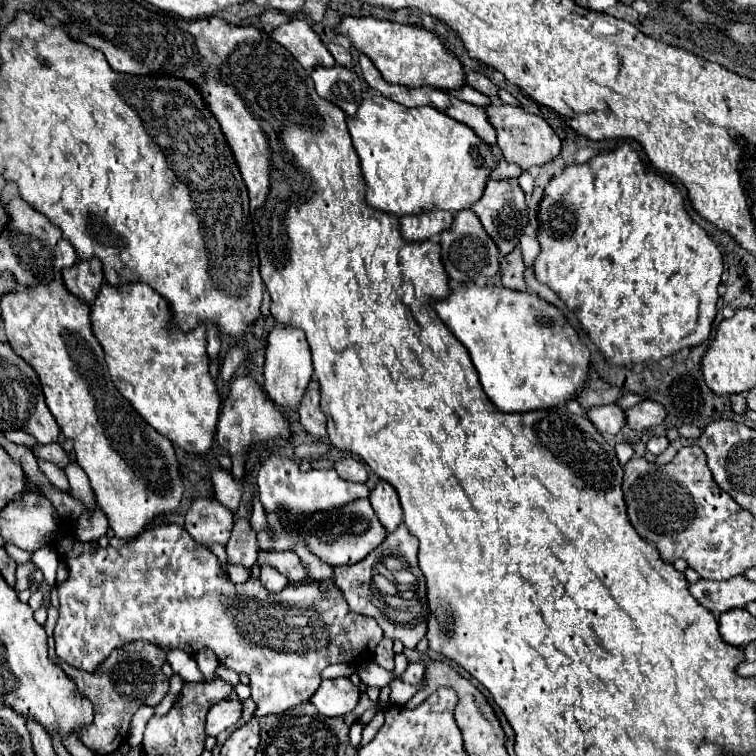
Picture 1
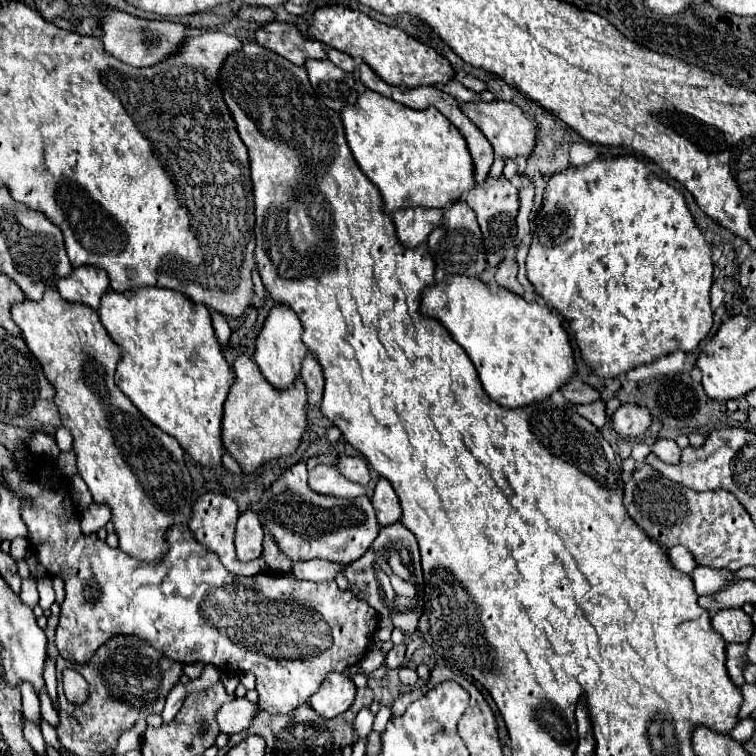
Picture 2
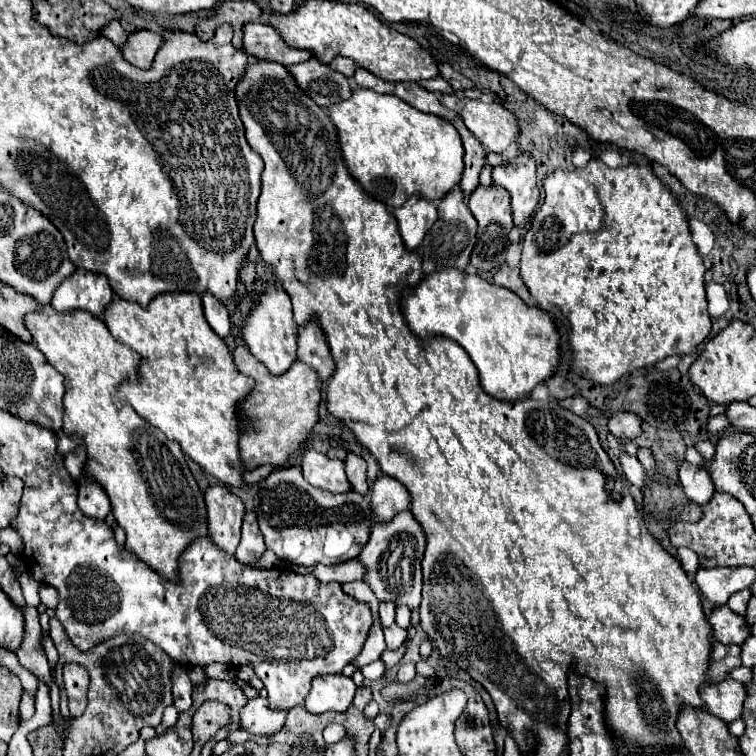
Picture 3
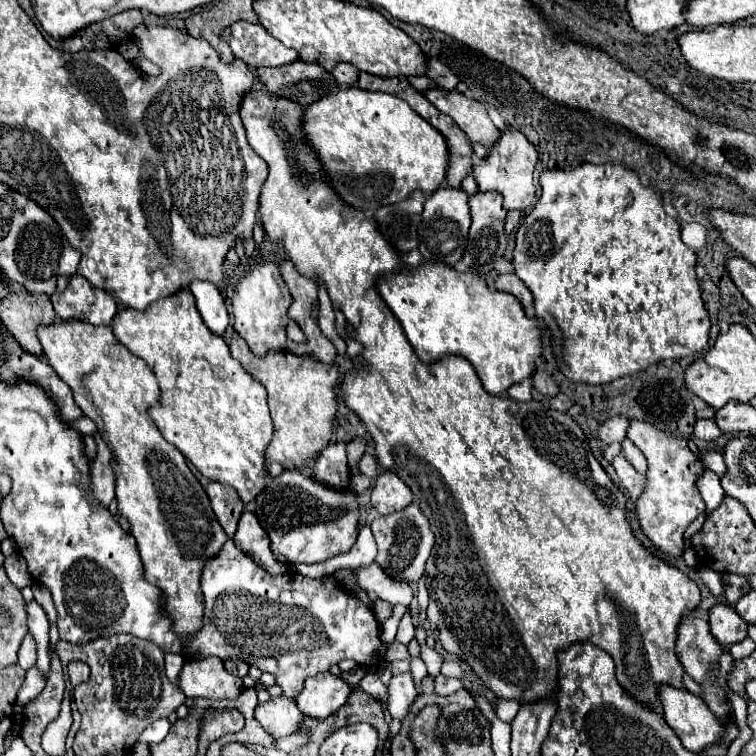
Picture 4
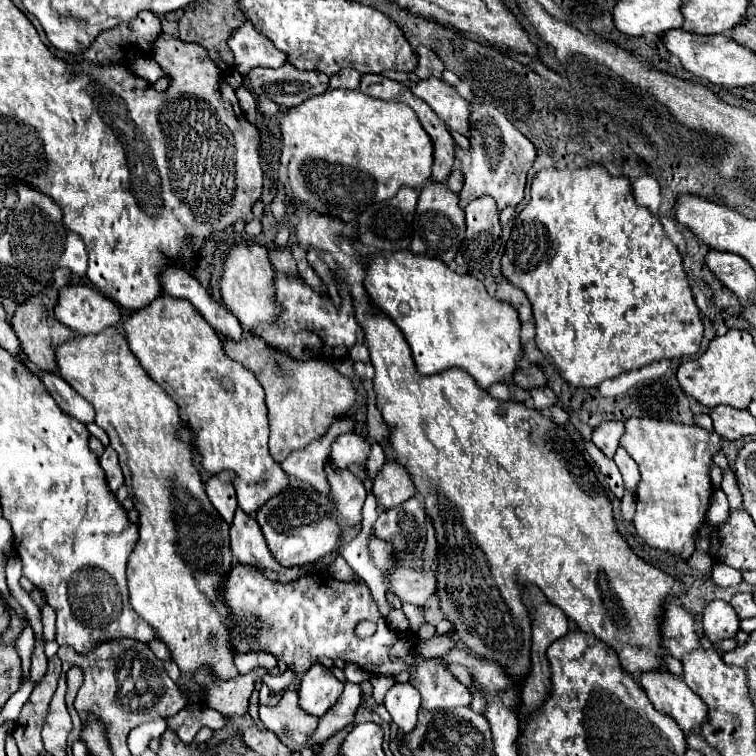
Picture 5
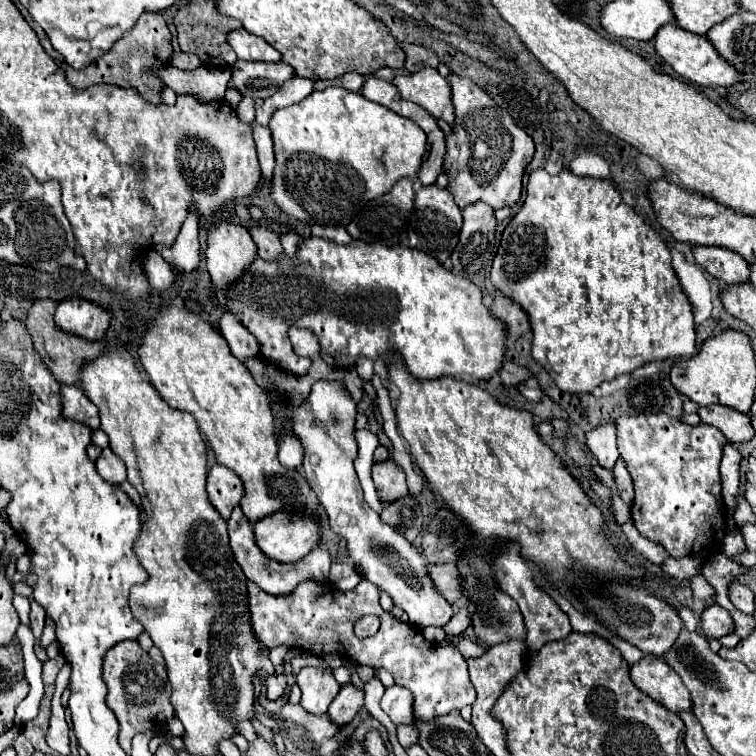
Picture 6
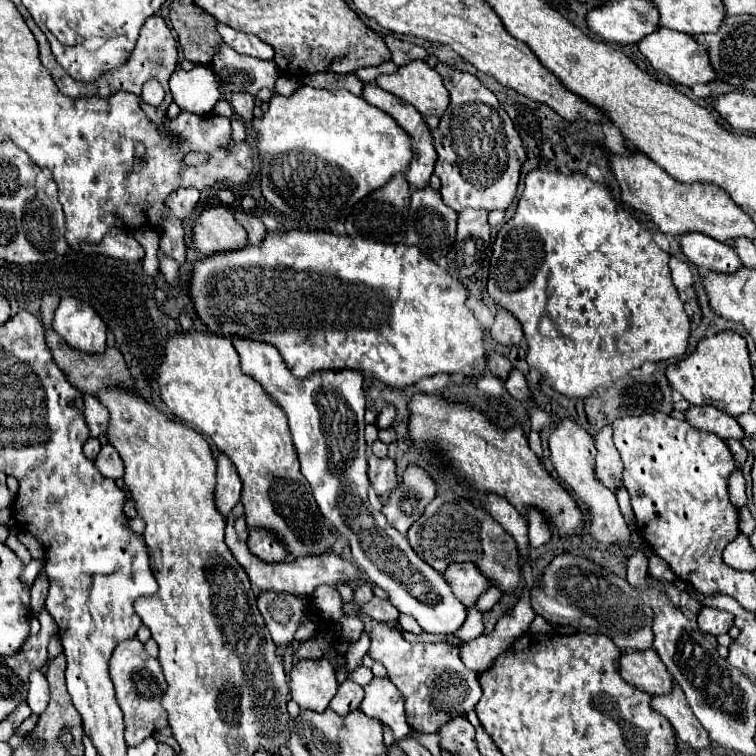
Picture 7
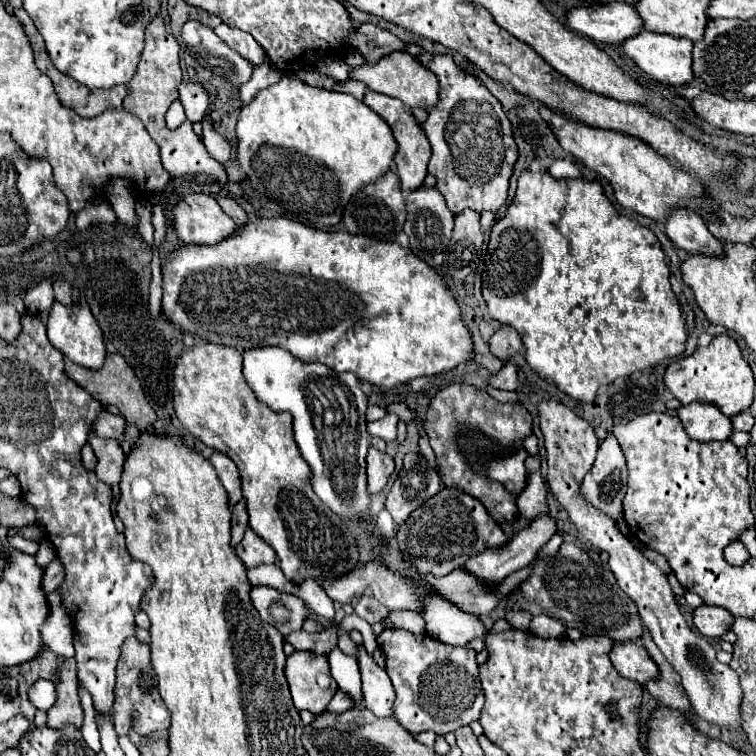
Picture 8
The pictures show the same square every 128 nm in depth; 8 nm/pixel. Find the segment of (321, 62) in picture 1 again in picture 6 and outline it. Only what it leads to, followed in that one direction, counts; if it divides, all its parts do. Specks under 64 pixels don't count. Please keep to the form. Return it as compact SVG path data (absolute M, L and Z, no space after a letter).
M244 28L232 30L228 34L228 44L238 54L238 60L258 60L258 62L278 62L282 60L280 52L274 50L266 40L256 38Z

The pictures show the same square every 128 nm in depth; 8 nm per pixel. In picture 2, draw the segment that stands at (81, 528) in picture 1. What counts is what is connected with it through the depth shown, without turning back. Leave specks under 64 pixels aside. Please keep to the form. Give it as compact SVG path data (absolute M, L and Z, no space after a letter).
M92 502L80 516L80 526L84 534L96 534L110 522L110 508Z

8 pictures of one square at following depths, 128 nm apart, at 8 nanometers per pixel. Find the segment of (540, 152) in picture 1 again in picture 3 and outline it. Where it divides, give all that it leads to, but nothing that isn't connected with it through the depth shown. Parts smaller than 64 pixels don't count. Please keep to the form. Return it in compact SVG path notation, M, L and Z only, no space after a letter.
M444 94L442 104L446 104L446 108L450 110L456 110L462 116L466 128L490 152L502 154L506 146L516 142L520 136L520 124L516 114L506 110L498 102L486 104L482 100L470 100L464 96Z

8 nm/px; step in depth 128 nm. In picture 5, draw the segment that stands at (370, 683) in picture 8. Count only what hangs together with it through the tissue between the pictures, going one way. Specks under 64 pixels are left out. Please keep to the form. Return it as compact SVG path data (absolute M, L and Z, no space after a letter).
M396 682L384 696L384 706L394 724L404 732L416 726L416 712L420 708L420 694L410 682Z

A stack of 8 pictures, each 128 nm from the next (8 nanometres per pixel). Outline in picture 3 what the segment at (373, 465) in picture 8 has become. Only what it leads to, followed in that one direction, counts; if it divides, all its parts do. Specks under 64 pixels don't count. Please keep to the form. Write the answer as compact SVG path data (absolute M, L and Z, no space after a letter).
M380 476L372 486L372 510L378 520L392 520L398 512L410 508L408 490L390 476Z

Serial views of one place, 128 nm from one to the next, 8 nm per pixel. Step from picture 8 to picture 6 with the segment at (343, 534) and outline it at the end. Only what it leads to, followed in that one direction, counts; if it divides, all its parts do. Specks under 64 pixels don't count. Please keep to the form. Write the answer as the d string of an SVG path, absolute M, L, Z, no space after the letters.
M178 295L160 308L138 350L154 388L170 406L186 410L196 418L200 432L206 434L214 450L216 462L240 476L244 482L240 506L250 522L280 508L306 508L312 490L304 476L278 462L274 418L266 392L254 382L244 362L232 356L226 340L180 298Z

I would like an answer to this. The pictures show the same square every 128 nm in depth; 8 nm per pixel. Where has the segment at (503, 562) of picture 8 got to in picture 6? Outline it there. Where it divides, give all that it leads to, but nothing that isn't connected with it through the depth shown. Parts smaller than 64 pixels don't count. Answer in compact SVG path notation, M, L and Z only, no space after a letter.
M430 564L428 566L428 576L430 576L434 588L438 588L438 592L448 602L456 602L456 600L462 598L456 564Z

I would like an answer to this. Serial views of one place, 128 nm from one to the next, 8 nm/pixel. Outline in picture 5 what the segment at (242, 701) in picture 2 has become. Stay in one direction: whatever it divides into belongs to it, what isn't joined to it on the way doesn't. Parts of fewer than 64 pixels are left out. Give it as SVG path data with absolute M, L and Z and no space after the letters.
M286 690L276 706L260 706L260 720L266 730L274 732L290 750L298 750L314 732L318 718L298 706L298 692Z

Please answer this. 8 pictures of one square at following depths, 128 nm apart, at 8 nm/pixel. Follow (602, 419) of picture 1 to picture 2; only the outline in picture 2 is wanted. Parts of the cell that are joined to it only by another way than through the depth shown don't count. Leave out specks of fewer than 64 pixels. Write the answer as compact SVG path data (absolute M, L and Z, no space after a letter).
M602 400L592 402L592 404L582 404L582 406L574 406L574 410L584 416L586 420L590 420L596 428L604 428L608 422L608 414L606 414L606 404Z

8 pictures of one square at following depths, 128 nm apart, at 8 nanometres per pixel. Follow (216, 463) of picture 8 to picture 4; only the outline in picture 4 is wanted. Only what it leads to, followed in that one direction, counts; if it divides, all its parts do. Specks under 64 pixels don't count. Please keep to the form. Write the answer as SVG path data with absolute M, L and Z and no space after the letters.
M210 482L206 486L206 494L210 498L212 510L220 522L220 526L224 528L226 536L232 538L238 528L238 520L242 516L242 510L244 510L240 496L234 492L232 486L226 486L220 482Z

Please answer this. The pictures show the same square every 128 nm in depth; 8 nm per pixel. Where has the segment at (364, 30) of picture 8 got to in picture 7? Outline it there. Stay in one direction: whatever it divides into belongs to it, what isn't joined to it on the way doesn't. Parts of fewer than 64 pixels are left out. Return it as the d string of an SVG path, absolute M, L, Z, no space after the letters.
M384 36L384 42L388 44L388 48L392 52L392 62L398 66L406 66L412 60L426 60L428 58L428 52L412 42L402 42L392 36Z

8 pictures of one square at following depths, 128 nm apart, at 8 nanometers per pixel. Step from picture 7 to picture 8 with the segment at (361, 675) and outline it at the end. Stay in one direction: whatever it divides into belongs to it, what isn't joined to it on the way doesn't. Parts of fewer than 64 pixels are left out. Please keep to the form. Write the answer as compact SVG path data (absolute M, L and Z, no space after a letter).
M348 632L339 636L338 647L348 655L356 655L358 653L358 644L352 641Z

